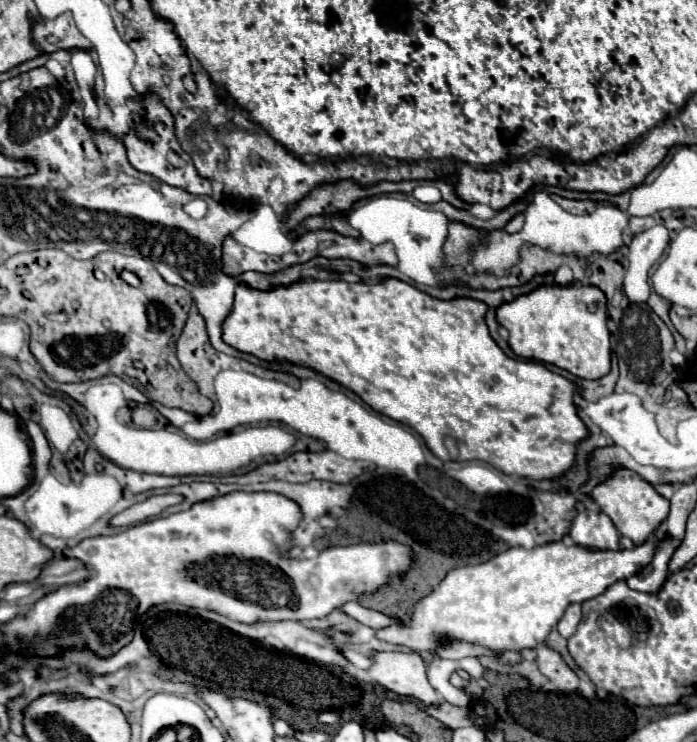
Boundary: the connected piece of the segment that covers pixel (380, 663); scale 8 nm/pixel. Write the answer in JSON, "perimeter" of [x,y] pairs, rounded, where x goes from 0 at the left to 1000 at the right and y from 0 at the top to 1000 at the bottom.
{"perimeter":[[[538,879],[532,881],[529,911],[549,927],[575,935],[595,938],[610,951],[630,951],[627,933],[618,927],[610,906],[610,892],[601,881],[578,879]]]}

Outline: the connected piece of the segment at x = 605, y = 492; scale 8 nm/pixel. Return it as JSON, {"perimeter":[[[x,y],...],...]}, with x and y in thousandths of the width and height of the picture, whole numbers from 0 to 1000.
{"perimeter":[[[897,631],[882,633],[882,642],[871,647],[868,652],[857,655],[848,668],[859,679],[859,685],[877,698],[877,704],[891,717],[891,722],[902,725],[911,736],[925,733],[928,725],[940,720],[945,706],[960,693],[960,677],[948,666],[943,666],[943,660],[934,652],[928,652],[911,636],[897,633]]]}

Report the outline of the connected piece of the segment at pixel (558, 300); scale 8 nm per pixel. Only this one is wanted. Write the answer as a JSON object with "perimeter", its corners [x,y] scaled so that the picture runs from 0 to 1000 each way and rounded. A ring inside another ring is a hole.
{"perimeter":[[[776,385],[756,399],[745,399],[730,410],[719,410],[713,415],[713,431],[719,439],[730,445],[730,466],[733,472],[756,485],[773,485],[782,491],[793,491],[805,499],[819,501],[828,509],[857,512],[877,499],[877,474],[874,474],[874,445],[871,445],[871,415],[868,399],[854,385]],[[842,410],[854,410],[857,418],[845,420]]]}

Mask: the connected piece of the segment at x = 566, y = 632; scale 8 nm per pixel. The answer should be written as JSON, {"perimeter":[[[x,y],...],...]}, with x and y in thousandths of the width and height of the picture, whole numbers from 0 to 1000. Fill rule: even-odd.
{"perimeter":[[[819,814],[819,817],[811,822],[808,833],[802,836],[799,849],[802,849],[802,854],[805,854],[808,860],[816,860],[816,857],[825,854],[825,846],[831,844],[831,838],[834,838],[834,814]]]}

